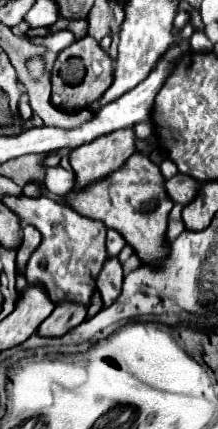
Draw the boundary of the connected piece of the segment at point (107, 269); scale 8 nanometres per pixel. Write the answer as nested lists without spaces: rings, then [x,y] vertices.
[[[111,257],[105,261],[99,277],[97,277],[97,289],[101,291],[103,305],[113,303],[119,293],[121,293],[121,283],[123,283],[123,269],[117,257]]]

